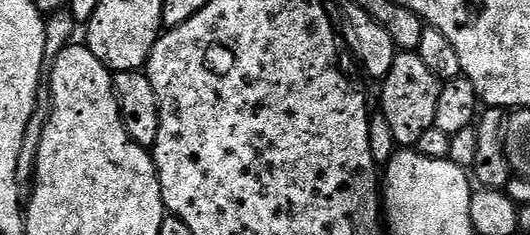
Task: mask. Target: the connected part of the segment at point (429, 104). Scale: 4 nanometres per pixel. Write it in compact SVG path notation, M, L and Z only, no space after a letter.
M398 51L394 54L392 71L388 71L388 75L381 78L380 85L382 85L380 113L388 121L396 145L398 147L417 146L420 135L424 135L424 131L434 126L443 82L439 81L436 75L432 75L432 71L428 71L424 59L420 59L416 51L413 53Z

